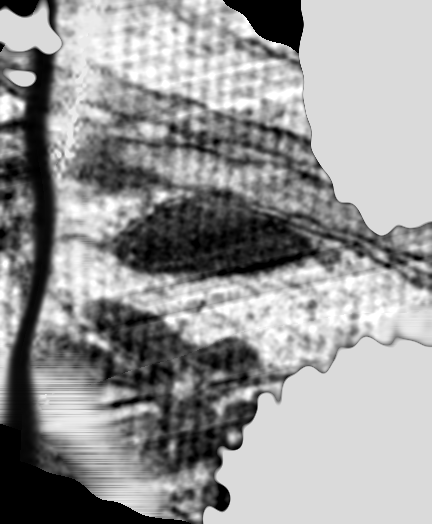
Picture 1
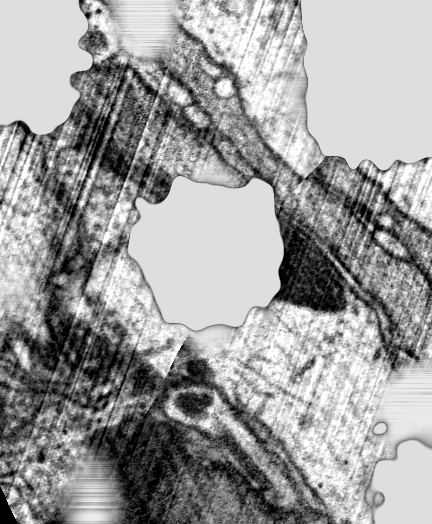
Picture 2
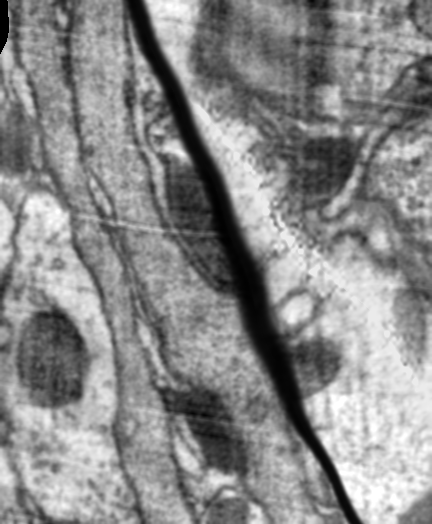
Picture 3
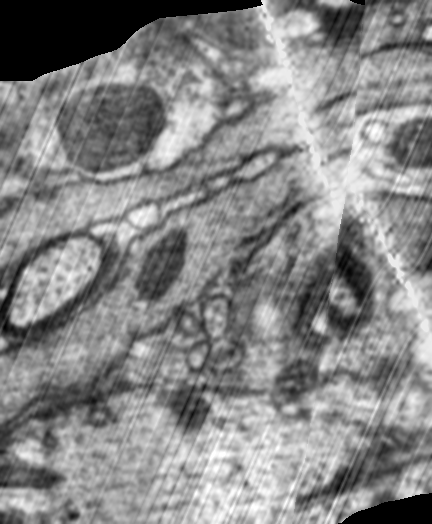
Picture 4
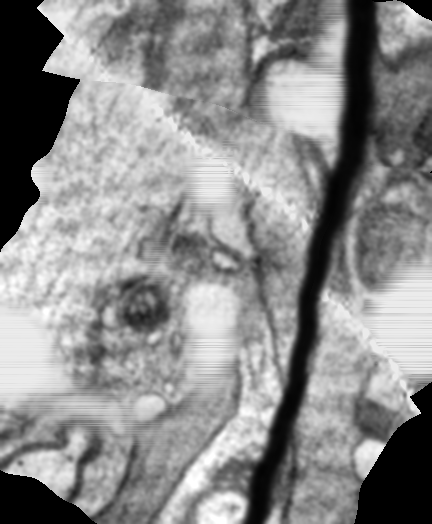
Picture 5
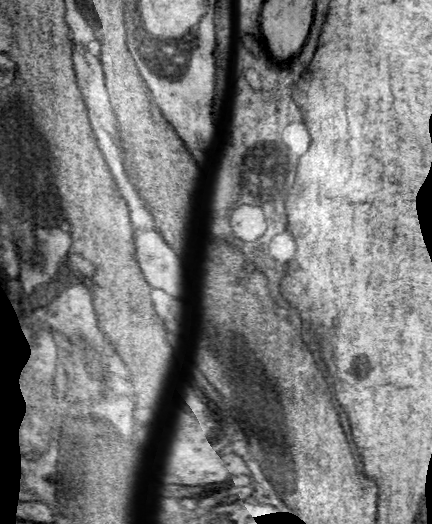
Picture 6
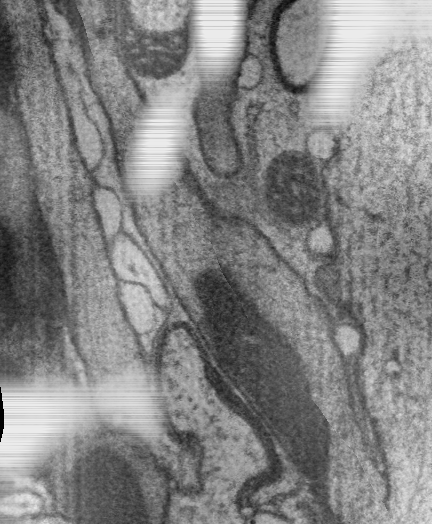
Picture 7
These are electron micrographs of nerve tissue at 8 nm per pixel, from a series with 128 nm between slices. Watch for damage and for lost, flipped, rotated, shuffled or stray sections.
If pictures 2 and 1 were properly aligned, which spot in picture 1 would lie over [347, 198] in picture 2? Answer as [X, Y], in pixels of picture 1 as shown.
[261, 157]

